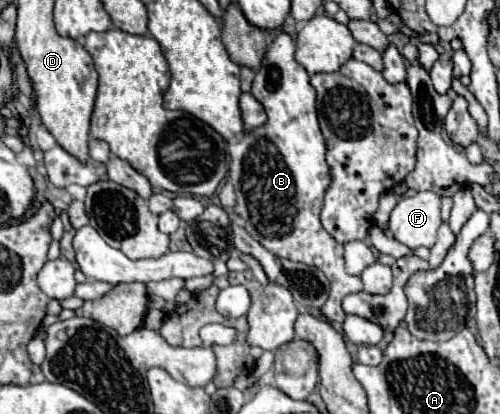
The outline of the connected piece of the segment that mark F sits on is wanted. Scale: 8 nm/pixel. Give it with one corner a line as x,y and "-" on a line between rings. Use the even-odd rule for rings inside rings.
418,192
412,198
400,198
390,214
388,232
408,248
434,246
436,232
442,224
440,196
434,192

